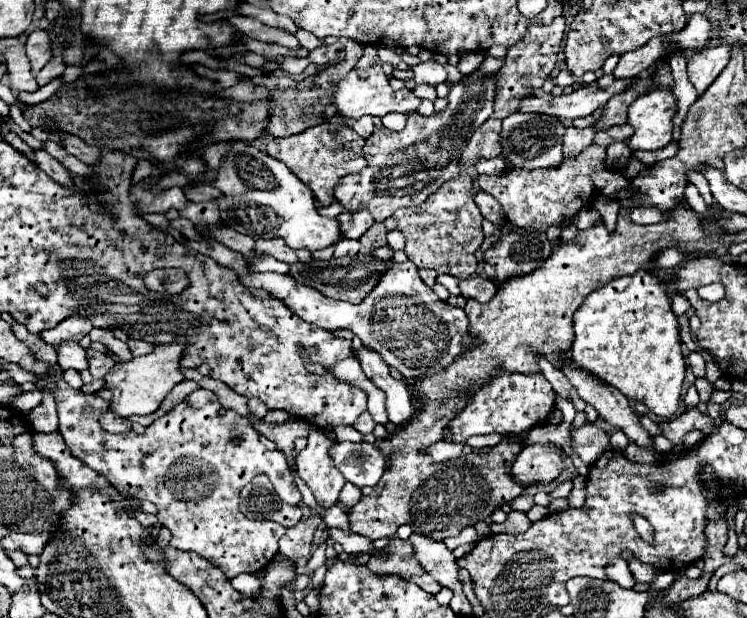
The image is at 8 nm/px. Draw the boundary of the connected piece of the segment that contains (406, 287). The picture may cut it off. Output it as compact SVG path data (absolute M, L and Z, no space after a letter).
M413 262L393 264L387 268L379 284L361 304L333 300L323 296L311 286L299 284L291 276L265 272L239 276L247 288L265 288L271 296L283 300L291 312L301 316L305 322L325 330L351 328L355 336L363 340L365 348L379 352L381 360L397 368L405 380L417 380L423 376L445 370L453 358L467 352L471 346L479 346L481 340L471 336L467 328L467 316L463 308L453 308L439 300L429 286L419 278L419 268Z

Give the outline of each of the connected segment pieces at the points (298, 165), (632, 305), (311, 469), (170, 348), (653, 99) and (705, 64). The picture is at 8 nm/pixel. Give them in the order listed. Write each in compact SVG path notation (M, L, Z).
M323 122L307 132L301 132L299 136L287 136L287 138L271 138L267 144L267 154L275 160L281 160L291 168L291 172L301 178L315 194L315 198L329 206L335 198L335 184L347 176L357 174L367 166L367 158L363 156L365 138L361 138L351 126L347 124L335 124L335 122Z
M639 270L587 296L575 312L571 358L575 366L595 374L603 382L607 382L605 374L609 372L607 384L613 386L615 380L615 388L627 398L645 402L645 406L661 418L671 418L677 412L685 378L685 358L679 340L679 322L671 310L667 282L655 272Z
M313 428L307 438L307 448L297 454L297 474L311 488L317 504L321 508L331 508L339 500L339 492L345 484L345 478L329 456L329 448L333 444L331 438L325 436L323 430Z
M182 344L155 345L155 350L147 356L133 358L131 362L117 362L113 370L105 376L105 386L111 390L113 398L109 400L109 412L129 418L133 414L145 416L153 414L167 392L183 380L183 374L179 372L179 358L181 358L184 346Z
M651 90L641 94L631 106L627 124L635 130L625 144L635 150L659 150L671 142L671 116L677 104L669 90Z
M727 44L703 48L691 54L687 62L687 74L689 74L689 82L695 86L699 94L703 94L713 84L713 80L727 66L729 58L731 58L731 46Z

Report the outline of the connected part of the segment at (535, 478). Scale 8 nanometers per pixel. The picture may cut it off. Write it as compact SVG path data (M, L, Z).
M527 446L513 462L513 478L521 484L551 482L563 470L563 456L555 446Z

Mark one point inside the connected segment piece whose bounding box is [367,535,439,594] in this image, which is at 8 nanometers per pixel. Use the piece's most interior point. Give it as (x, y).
(399, 559)

